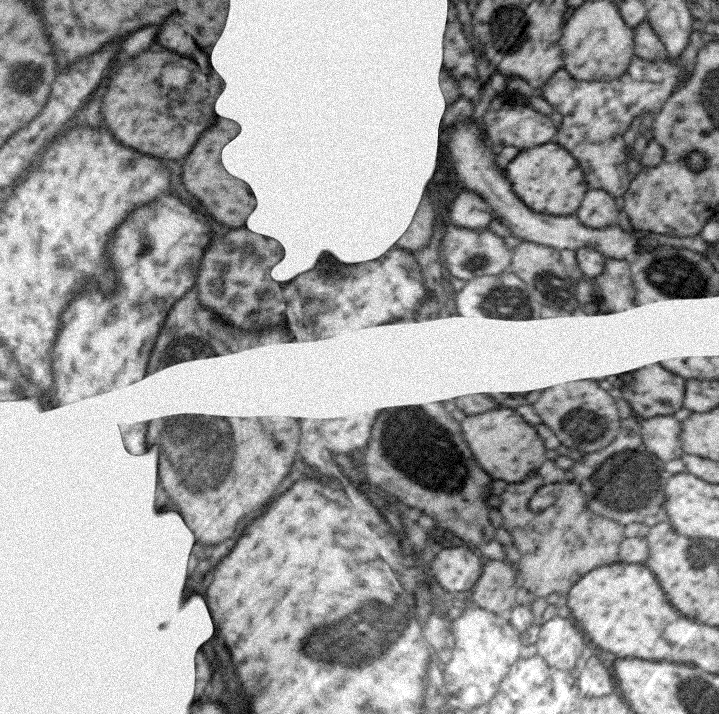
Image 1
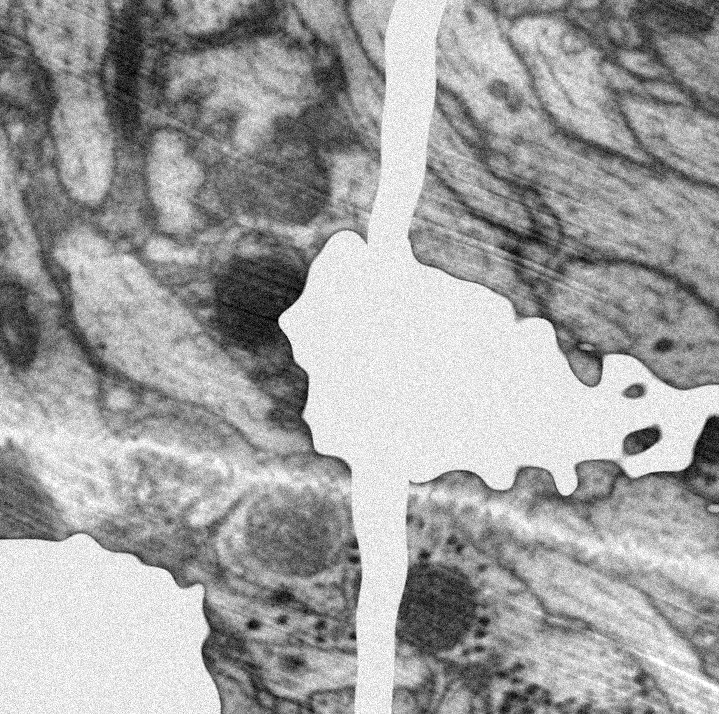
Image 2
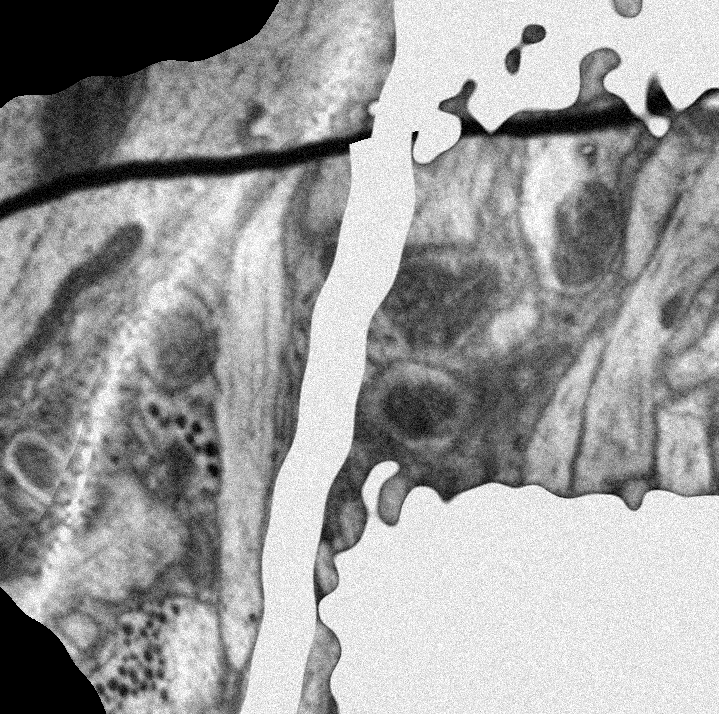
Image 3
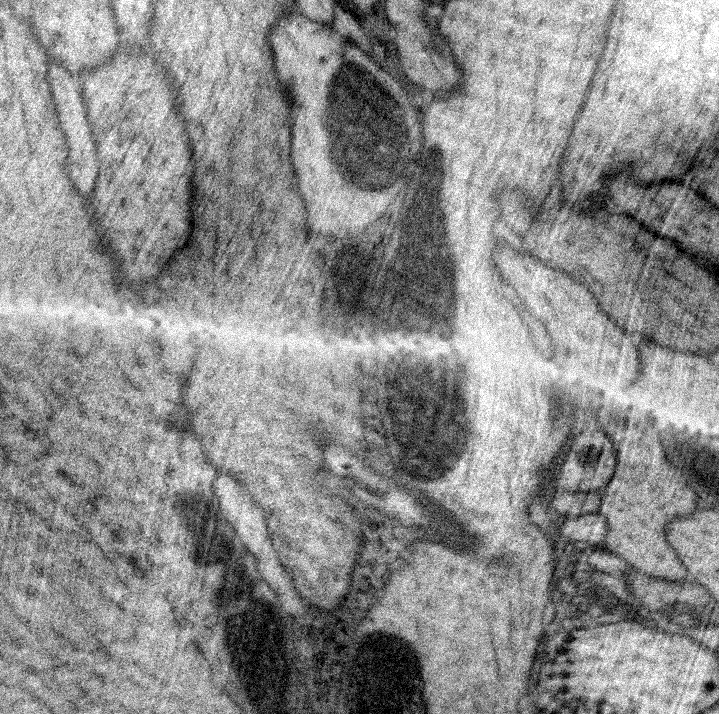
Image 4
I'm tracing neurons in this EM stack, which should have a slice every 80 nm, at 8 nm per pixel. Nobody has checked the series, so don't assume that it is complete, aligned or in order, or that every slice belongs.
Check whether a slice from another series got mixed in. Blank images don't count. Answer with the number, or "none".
1

